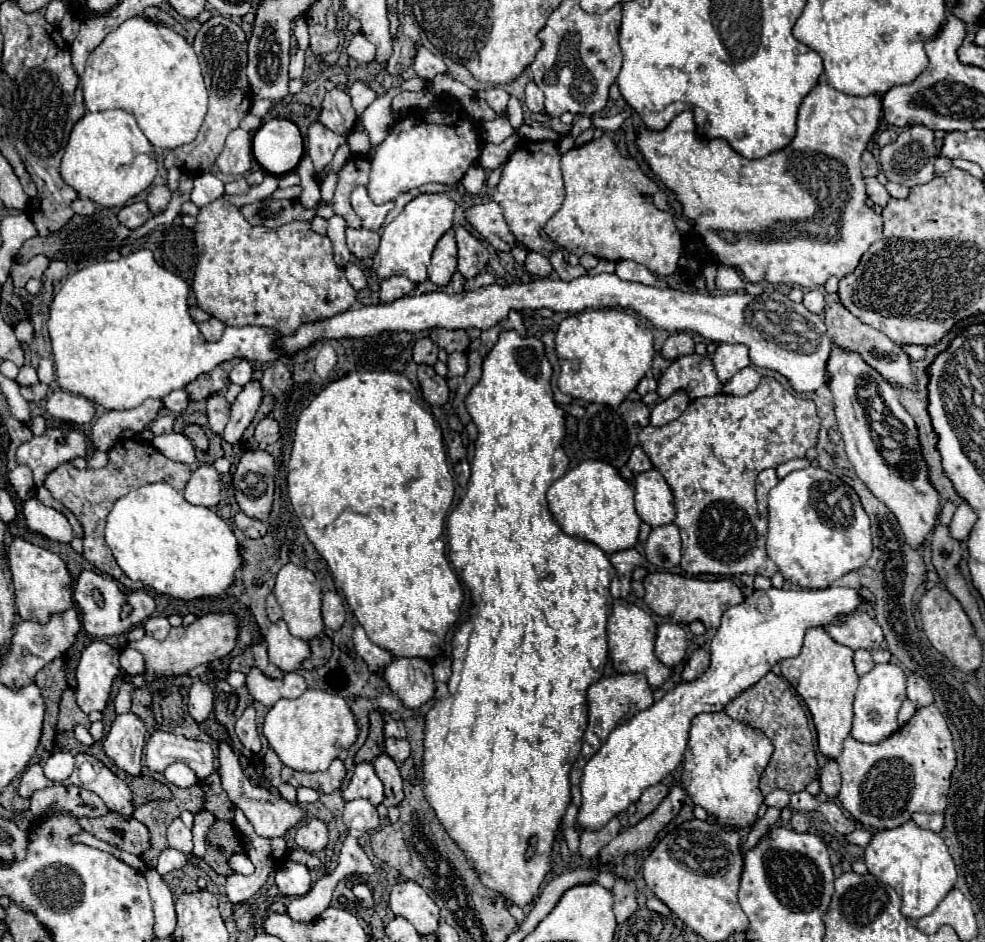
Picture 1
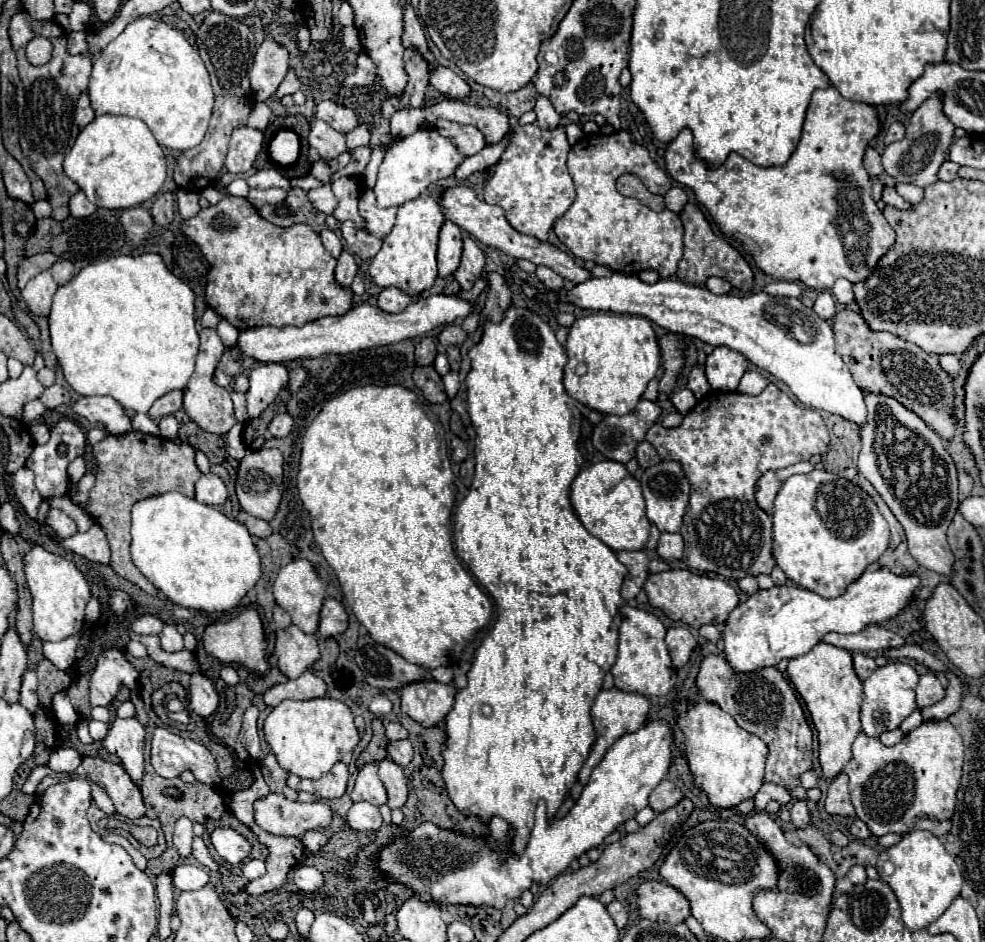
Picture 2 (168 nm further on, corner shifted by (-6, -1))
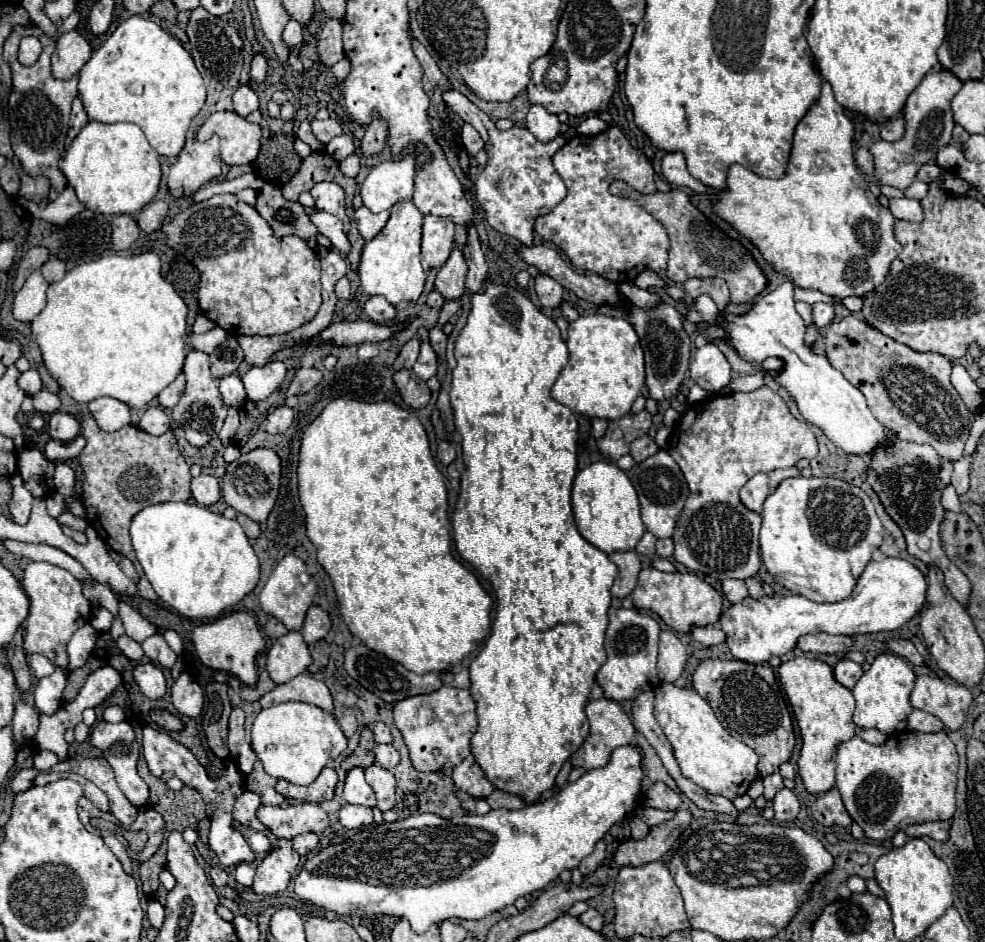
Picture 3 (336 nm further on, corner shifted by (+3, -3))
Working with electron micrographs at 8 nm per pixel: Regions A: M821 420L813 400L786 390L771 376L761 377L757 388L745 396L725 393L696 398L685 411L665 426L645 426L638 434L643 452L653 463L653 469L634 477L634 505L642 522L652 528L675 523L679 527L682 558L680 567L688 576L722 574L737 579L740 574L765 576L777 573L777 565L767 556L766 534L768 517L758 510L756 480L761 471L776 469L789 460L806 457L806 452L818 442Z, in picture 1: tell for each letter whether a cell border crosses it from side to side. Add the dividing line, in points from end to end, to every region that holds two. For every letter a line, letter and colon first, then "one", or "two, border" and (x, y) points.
A: two, border (653, 468), (662, 476), (673, 496), (674, 522)

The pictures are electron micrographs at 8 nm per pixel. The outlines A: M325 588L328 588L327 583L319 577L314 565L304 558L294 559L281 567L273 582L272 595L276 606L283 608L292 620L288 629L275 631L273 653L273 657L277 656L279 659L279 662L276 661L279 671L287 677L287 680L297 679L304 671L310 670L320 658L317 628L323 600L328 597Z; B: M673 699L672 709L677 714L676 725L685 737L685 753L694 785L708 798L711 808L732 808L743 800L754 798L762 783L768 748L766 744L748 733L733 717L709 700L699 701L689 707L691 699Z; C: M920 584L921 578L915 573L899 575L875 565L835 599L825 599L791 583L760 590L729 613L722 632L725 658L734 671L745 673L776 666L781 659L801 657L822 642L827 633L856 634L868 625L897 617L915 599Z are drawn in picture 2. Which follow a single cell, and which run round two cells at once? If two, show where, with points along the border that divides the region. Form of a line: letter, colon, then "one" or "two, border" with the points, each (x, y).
A: two, border (292, 624), (294, 623), (307, 633), (315, 633), (317, 635)
B: one
C: one

